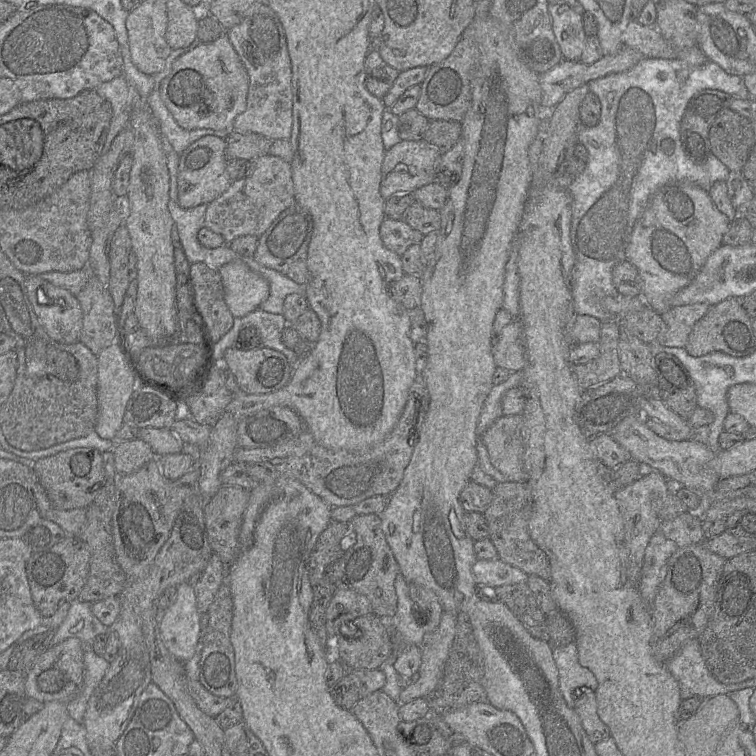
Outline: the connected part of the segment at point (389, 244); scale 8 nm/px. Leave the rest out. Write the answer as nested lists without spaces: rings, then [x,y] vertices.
[[[385,217],[380,225],[380,237],[386,248],[401,256],[411,245],[419,244],[424,236],[403,219]]]

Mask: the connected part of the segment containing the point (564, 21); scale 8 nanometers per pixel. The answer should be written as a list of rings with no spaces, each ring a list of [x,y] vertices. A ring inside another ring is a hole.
[[[548,3],[548,12],[564,60],[579,61],[587,40],[582,11],[567,4]]]

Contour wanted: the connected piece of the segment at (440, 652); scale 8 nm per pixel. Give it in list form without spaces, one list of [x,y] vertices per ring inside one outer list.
[[[444,611],[438,628],[424,635],[418,680],[402,690],[397,702],[399,706],[417,698],[426,698],[438,686],[453,644],[456,623],[457,615]]]

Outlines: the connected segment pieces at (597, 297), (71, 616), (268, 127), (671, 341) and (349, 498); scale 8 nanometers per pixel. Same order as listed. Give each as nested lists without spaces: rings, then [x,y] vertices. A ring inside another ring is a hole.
[[[645,58],[639,61],[634,67],[626,72],[609,74],[596,80],[590,81],[588,83],[588,87],[589,93],[593,93],[599,99],[601,105],[601,112],[600,119],[597,125],[595,125],[594,127],[587,127],[580,122],[577,129],[578,143],[581,143],[586,148],[588,152],[588,161],[584,170],[572,180],[568,187],[569,192],[572,196],[570,236],[575,254],[575,264],[571,273],[571,293],[574,292],[575,302],[583,302],[584,312],[582,312],[582,315],[592,316],[601,322],[609,322],[618,321],[618,318],[622,317],[614,316],[613,314],[608,312],[602,306],[601,301],[606,296],[617,295],[617,290],[612,281],[612,270],[618,263],[625,260],[625,250],[628,245],[633,227],[640,215],[647,207],[653,194],[662,186],[675,182],[690,182],[702,188],[709,188],[717,181],[726,181],[730,173],[729,169],[712,154],[709,154],[705,161],[701,163],[693,162],[686,155],[681,143],[680,123],[690,99],[695,94],[705,89],[720,90],[733,97],[737,97],[743,100],[751,99],[749,96],[749,92],[743,82],[743,77],[730,75],[726,73],[720,66],[709,60],[703,66],[694,67],[680,60]]]
[[[79,599],[71,603],[67,616],[55,630],[48,648],[73,637],[80,639],[85,645],[91,646],[97,635],[109,631],[109,628],[103,625],[93,614],[91,604]]]
[[[260,1],[226,34],[247,71],[249,84],[247,108],[235,118],[232,128],[239,133],[257,133],[270,140],[290,139],[293,125],[292,65],[285,31],[277,14],[265,1]]]
[[[706,303],[670,308],[661,315],[662,326],[656,341],[666,347],[685,347],[695,323],[710,309]]]
[[[417,374],[409,389],[407,402],[396,426],[384,440],[369,448],[360,451],[329,449],[320,445],[313,435],[307,429],[304,429],[297,437],[282,445],[270,448],[245,448],[238,446],[234,452],[234,462],[259,464],[266,467],[271,473],[280,473],[295,478],[331,507],[354,506],[372,496],[389,496],[400,484],[404,470],[409,464],[428,412],[429,402],[430,396],[424,379]]]

